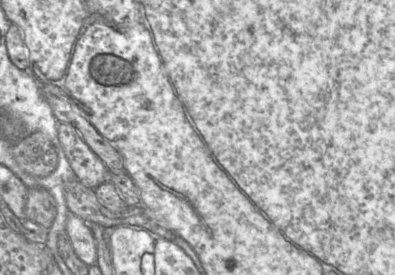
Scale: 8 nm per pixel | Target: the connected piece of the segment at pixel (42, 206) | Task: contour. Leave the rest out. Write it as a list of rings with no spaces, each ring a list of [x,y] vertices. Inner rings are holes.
[[[28,188],[25,204],[25,218],[49,229],[56,217],[56,202],[45,188]]]

